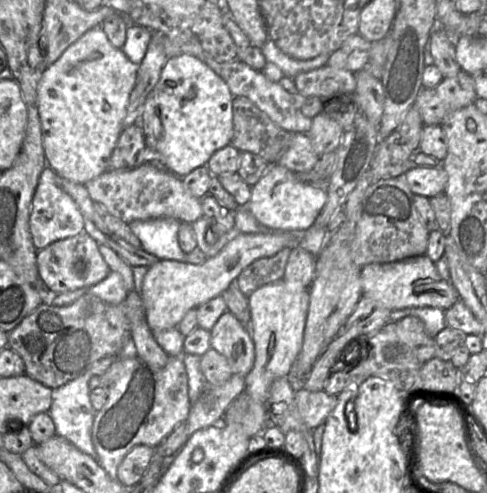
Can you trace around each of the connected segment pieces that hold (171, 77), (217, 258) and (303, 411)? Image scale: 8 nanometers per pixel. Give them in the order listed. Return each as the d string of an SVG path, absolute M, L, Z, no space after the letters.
M182 54L167 58L160 79L153 90L161 112L163 134L156 146L156 156L167 170L184 177L194 169L206 166L211 156L231 144L233 138L233 94L227 83L200 59Z
M283 231L240 233L231 235L227 244L203 264L195 265L174 260L159 260L149 267L141 286L141 297L147 323L152 331L177 327L186 313L221 295L253 261L271 257L285 247L298 245L293 234Z
M306 388L295 393L298 411L305 424L315 429L325 421L337 404L337 395L330 395L323 391L312 392Z

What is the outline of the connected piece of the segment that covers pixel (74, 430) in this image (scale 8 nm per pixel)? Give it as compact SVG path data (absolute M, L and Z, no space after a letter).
M108 356L96 361L89 370L80 377L52 389L52 404L49 409L56 434L67 439L80 451L88 454L98 461L98 455L92 442L92 427L96 411L90 401L89 380L93 376L102 376L117 357Z

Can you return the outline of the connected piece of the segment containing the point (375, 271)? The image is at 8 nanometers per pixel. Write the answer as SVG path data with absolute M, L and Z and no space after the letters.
M427 255L398 262L367 264L361 269L361 283L362 296L372 299L375 308L386 308L390 311L414 307L447 310L459 300L455 287L438 274L435 263Z

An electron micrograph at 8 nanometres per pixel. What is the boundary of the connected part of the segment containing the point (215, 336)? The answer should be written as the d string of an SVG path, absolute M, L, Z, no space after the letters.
M229 310L210 331L211 347L225 356L233 374L246 376L255 360L255 347L246 326Z

